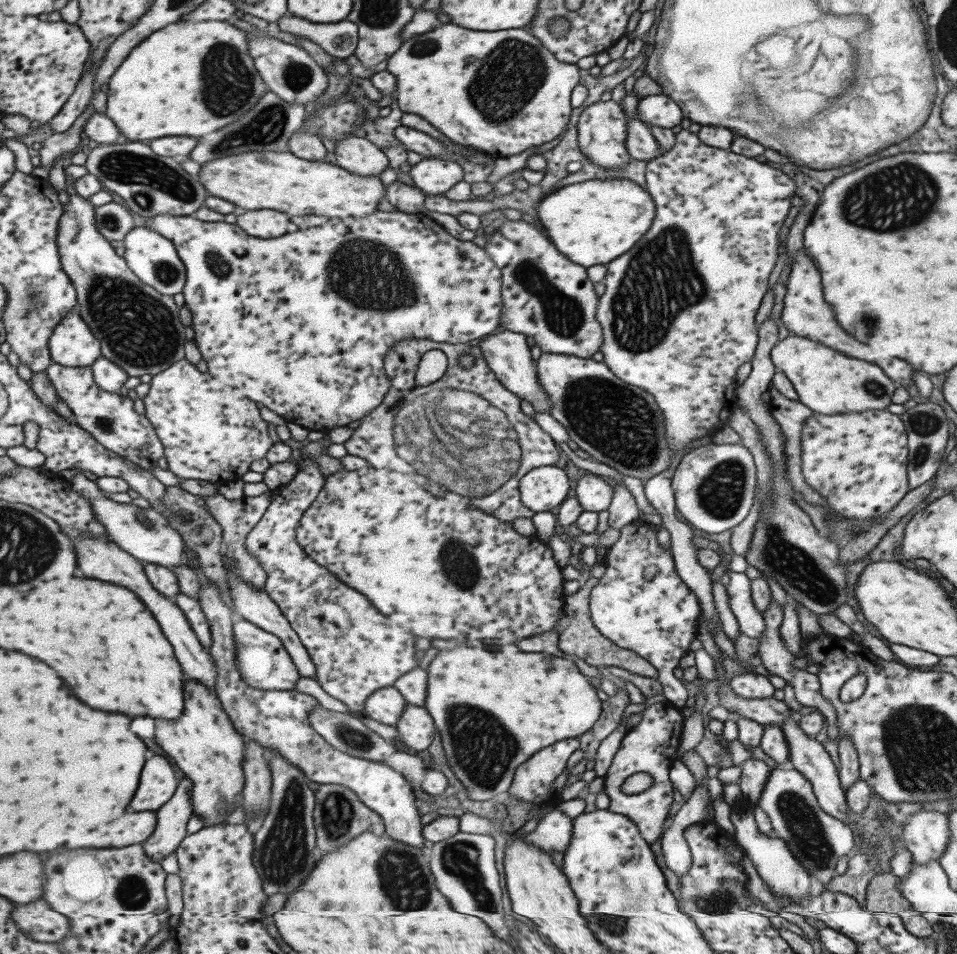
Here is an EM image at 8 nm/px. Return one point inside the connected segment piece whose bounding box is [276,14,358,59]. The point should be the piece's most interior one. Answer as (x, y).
(339, 40)

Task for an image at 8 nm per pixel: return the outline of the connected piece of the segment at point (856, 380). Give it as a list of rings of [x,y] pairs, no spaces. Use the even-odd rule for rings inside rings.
[[[789,334],[777,341],[770,350],[770,359],[775,372],[781,372],[790,381],[798,402],[819,414],[884,410],[896,390],[890,378],[879,372],[875,364],[849,358],[807,337]]]

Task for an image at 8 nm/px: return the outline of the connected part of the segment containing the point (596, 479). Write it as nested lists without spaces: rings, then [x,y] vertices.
[[[583,475],[577,481],[575,498],[581,509],[599,513],[609,507],[613,484],[598,475]]]

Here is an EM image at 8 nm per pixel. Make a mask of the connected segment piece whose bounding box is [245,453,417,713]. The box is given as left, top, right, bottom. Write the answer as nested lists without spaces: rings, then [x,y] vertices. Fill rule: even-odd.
[[[301,454],[299,460],[295,460],[298,467],[297,473],[290,481],[273,490],[269,507],[257,521],[257,524],[245,537],[245,550],[255,556],[255,560],[261,564],[265,571],[266,579],[263,590],[269,598],[278,606],[281,614],[287,619],[293,632],[298,636],[300,644],[305,648],[309,659],[315,665],[315,680],[329,696],[343,702],[347,708],[355,713],[363,712],[365,699],[372,691],[379,688],[392,686],[393,682],[403,676],[405,672],[417,667],[415,659],[415,638],[405,634],[397,624],[389,622],[385,616],[381,616],[373,605],[355,589],[339,582],[339,579],[319,566],[310,556],[307,556],[295,540],[295,527],[302,513],[311,505],[317,497],[325,482],[317,464],[305,454]]]

